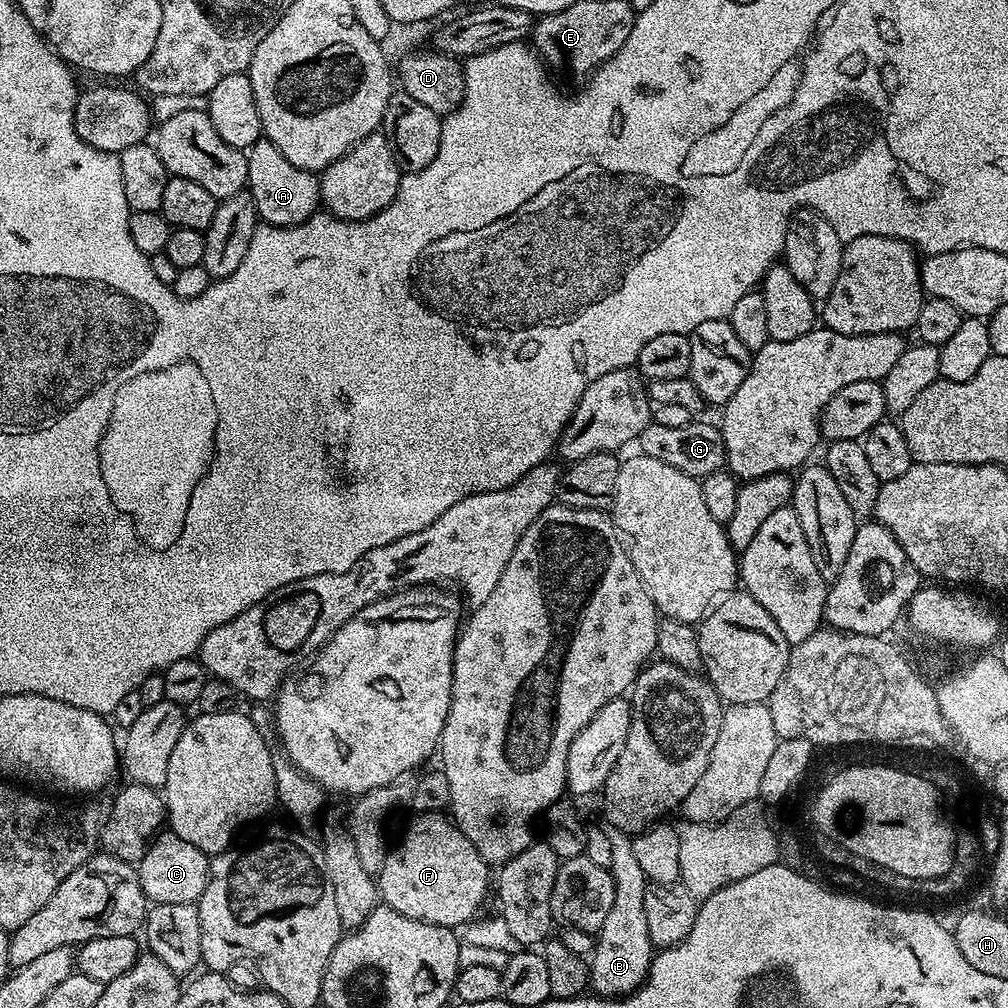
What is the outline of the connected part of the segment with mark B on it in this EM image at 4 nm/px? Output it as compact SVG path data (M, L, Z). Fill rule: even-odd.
M609 827L607 833L610 838L610 871L614 878L614 906L610 906L610 914L606 914L606 922L594 940L590 957L590 988L597 996L623 998L644 985L654 949L650 930L646 930L646 881L642 866L634 855L632 836L613 827Z

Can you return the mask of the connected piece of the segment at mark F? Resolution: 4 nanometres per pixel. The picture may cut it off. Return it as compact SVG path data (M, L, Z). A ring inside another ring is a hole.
M424 814L405 830L378 873L378 896L406 918L456 930L477 919L476 911L488 892L490 865L474 850L470 838L451 819L443 818Z

